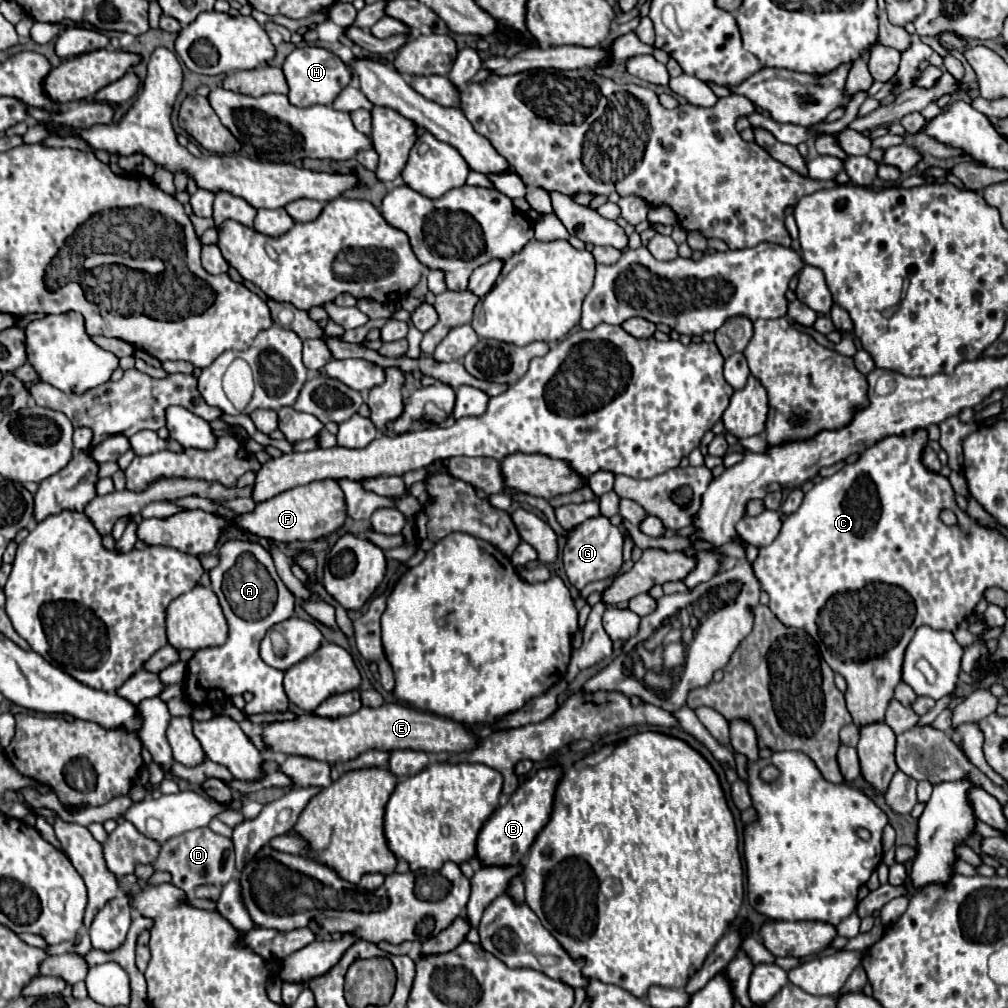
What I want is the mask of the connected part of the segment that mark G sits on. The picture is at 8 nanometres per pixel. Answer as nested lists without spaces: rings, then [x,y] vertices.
[[[598,515],[594,519],[586,519],[578,527],[570,529],[566,533],[566,545],[562,551],[562,563],[564,571],[568,575],[568,581],[576,589],[584,589],[592,581],[604,581],[608,577],[614,577],[622,569],[622,543],[624,535],[618,527],[610,523],[608,517]]]

